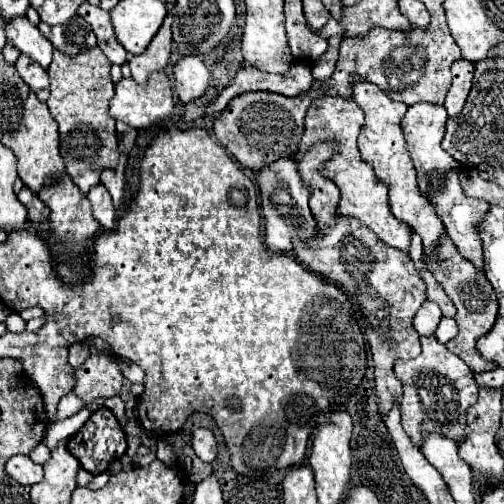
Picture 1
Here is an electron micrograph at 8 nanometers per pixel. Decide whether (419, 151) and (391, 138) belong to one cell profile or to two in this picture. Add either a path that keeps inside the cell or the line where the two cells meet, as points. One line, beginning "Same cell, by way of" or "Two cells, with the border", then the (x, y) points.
Two cells, with the border (409, 106), (401, 122), (406, 147), (416, 170), (418, 187), (434, 204), (436, 213), (440, 216), (445, 227)

